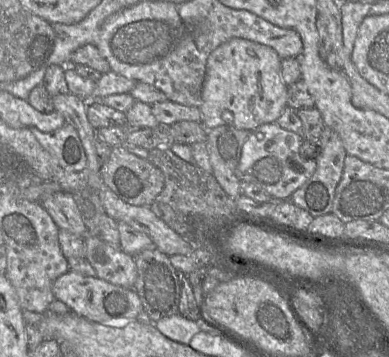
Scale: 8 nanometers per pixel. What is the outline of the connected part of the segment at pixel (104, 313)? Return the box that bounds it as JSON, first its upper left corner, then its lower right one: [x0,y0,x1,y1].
[52,270,143,326]

